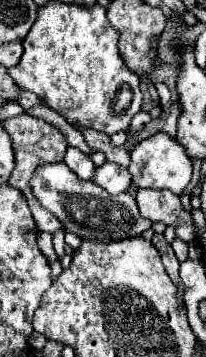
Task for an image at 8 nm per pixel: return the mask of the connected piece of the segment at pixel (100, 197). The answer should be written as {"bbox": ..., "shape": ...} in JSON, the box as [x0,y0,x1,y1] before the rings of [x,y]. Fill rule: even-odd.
{"bbox":[30,162,152,244],"shape":[[[64,162],[40,164],[32,174],[30,188],[38,198],[38,202],[62,222],[66,232],[72,232],[84,240],[98,240],[106,244],[118,242],[124,238],[140,236],[144,230],[152,226],[148,218],[140,216],[132,194],[124,192],[124,194],[110,196],[108,192],[104,192],[104,188],[96,186],[94,182],[80,180]]]}

